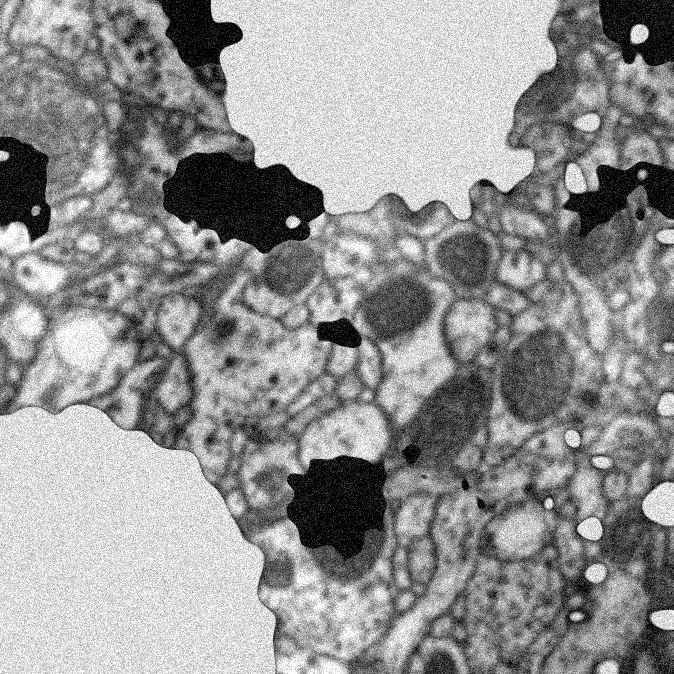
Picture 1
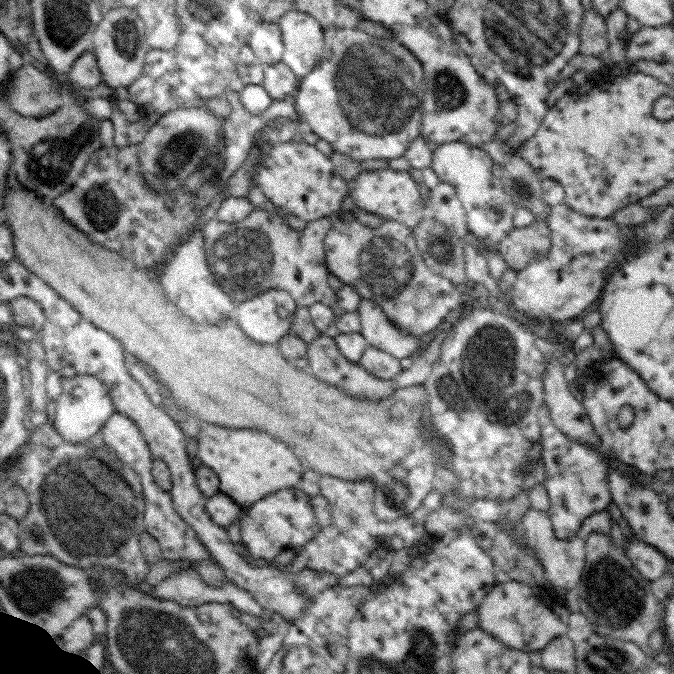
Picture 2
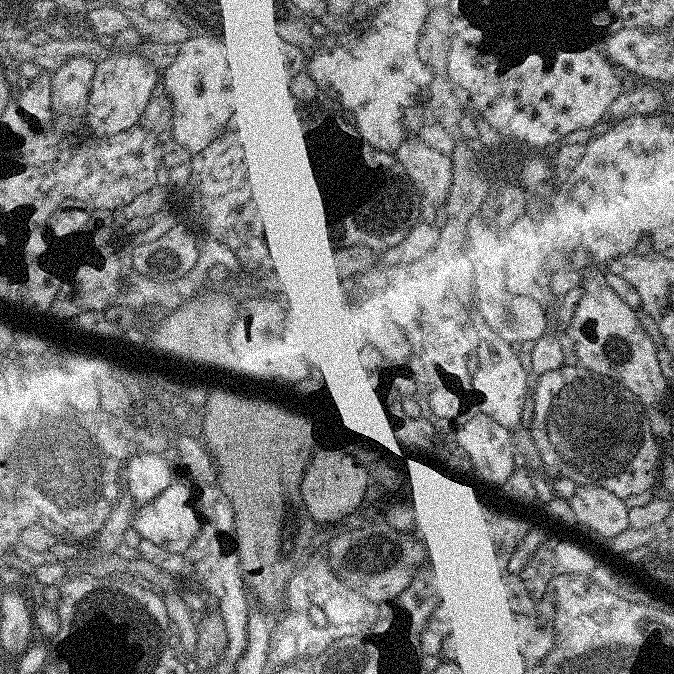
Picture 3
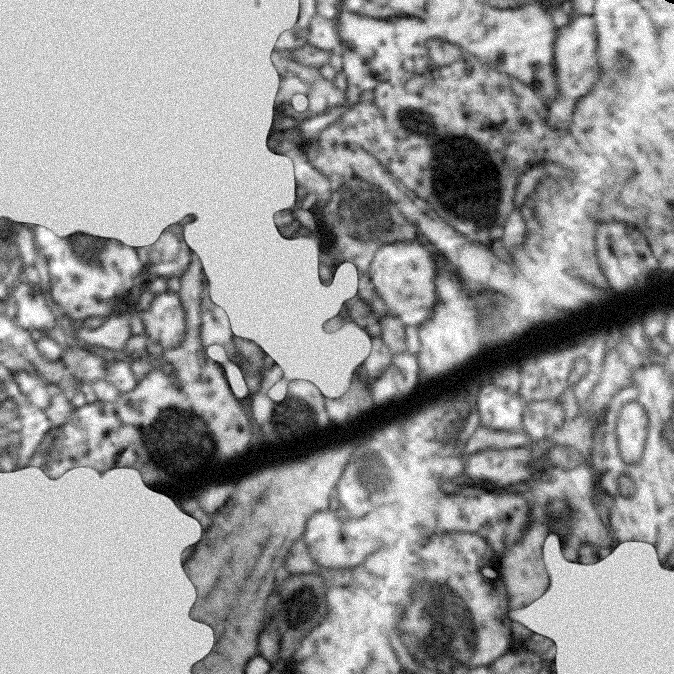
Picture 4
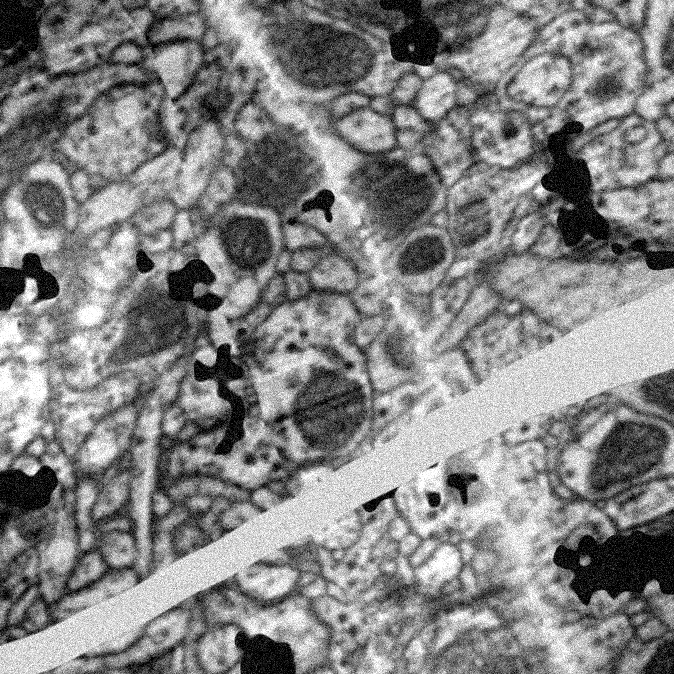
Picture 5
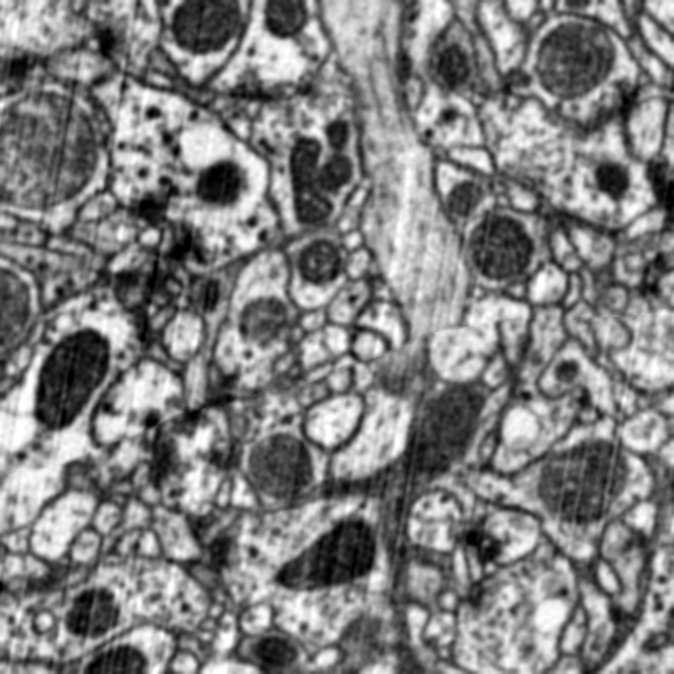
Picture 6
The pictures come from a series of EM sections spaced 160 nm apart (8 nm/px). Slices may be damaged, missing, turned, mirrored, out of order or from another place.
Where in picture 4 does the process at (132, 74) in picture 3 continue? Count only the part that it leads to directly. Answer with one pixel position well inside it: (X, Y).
(318, 656)

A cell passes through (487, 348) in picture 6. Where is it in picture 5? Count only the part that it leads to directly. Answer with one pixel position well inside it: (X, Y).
(368, 132)

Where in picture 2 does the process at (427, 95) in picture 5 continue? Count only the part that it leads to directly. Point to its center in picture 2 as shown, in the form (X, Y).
(284, 519)

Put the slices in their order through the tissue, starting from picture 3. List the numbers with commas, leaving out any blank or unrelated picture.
3, 2, 6, 4, 1, 5

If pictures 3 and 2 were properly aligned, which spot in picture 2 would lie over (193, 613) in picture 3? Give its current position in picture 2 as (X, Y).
(17, 331)

